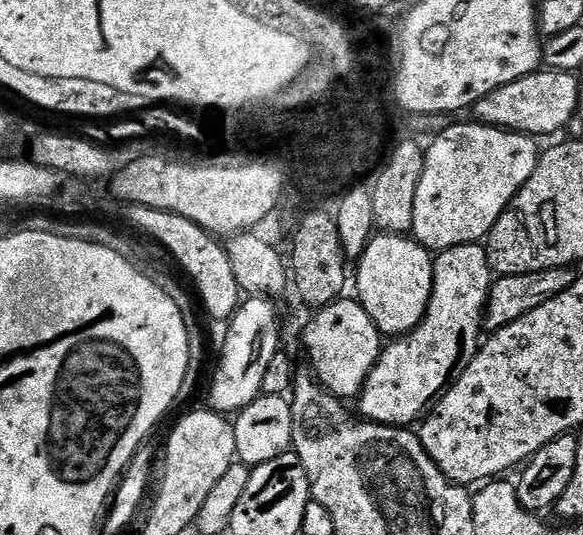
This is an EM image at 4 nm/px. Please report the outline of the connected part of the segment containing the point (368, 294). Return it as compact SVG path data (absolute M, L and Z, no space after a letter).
M377 233L356 260L357 292L362 309L385 337L404 337L421 324L433 292L434 256L416 239Z

